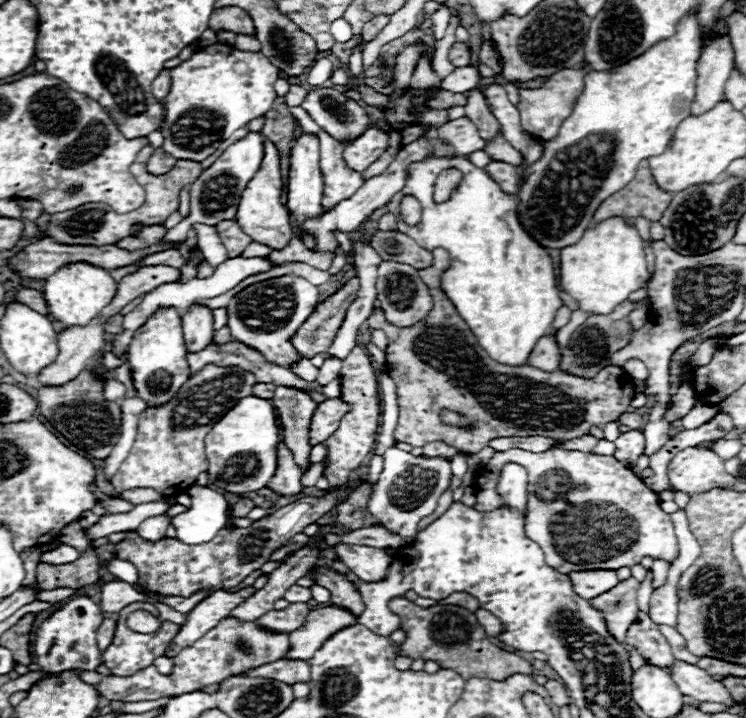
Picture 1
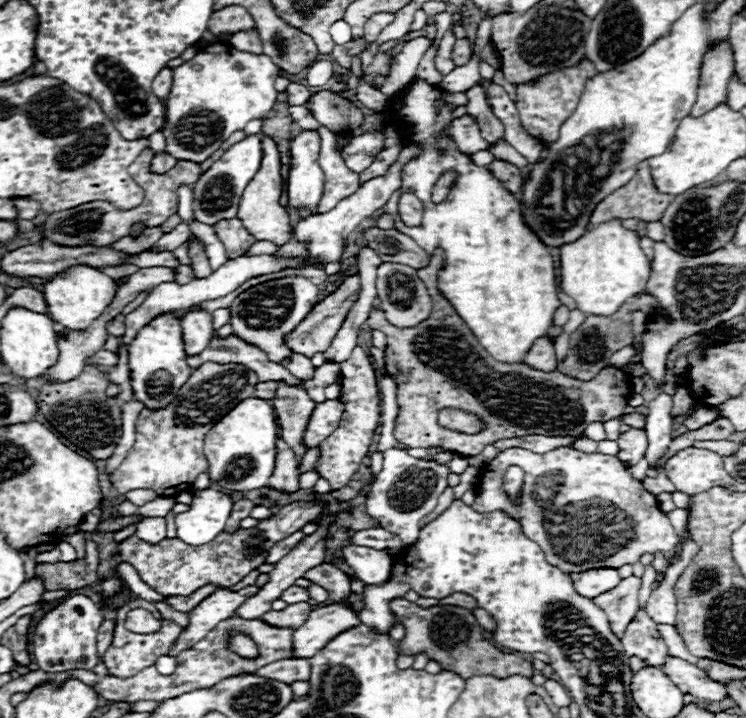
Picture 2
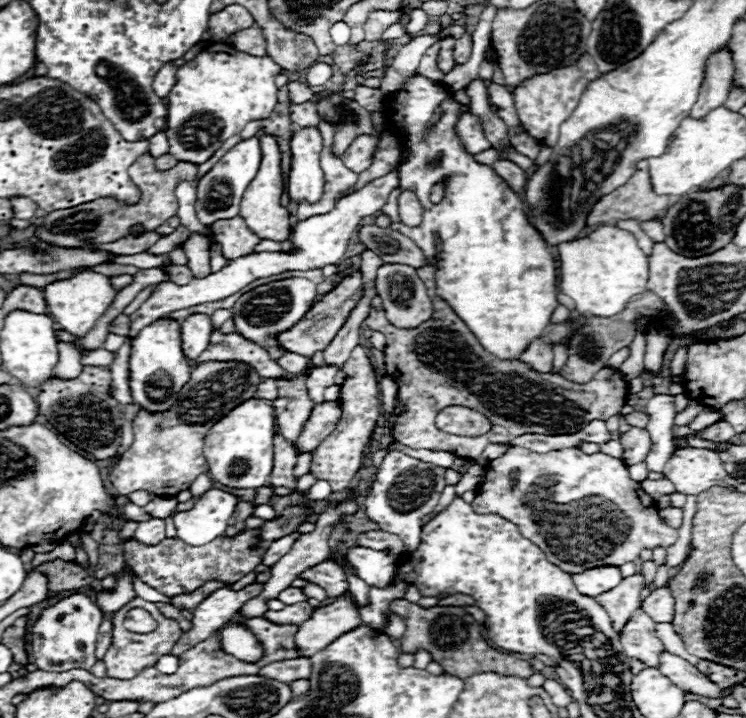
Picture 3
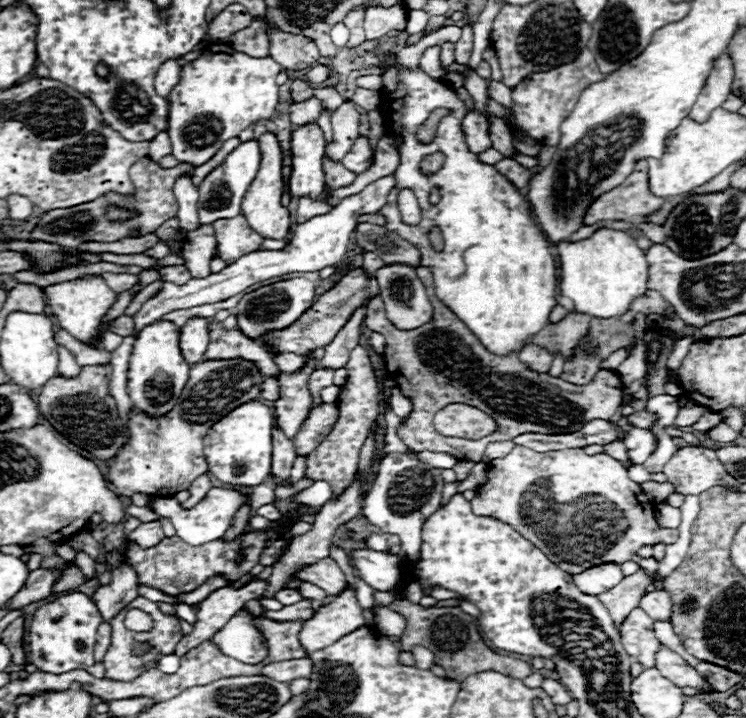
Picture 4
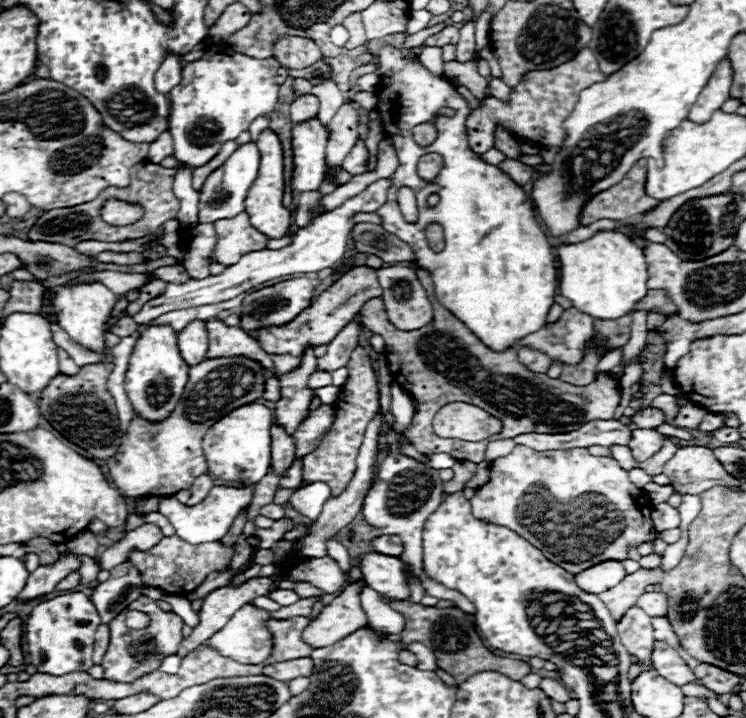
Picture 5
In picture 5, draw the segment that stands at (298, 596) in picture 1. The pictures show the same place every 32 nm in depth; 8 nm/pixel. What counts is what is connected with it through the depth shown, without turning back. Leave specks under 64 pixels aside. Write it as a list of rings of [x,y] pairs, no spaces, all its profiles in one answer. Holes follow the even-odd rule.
[[[272,590],[266,594],[270,600],[274,600],[280,606],[290,606],[292,602],[298,602],[298,594],[294,590]]]

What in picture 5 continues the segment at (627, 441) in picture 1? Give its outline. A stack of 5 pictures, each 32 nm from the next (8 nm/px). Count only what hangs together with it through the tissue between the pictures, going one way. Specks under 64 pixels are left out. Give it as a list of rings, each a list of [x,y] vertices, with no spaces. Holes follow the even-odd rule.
[[[654,428],[652,430],[634,430],[632,432],[632,442],[630,442],[630,450],[632,450],[632,456],[642,462],[650,456],[654,456],[664,444],[664,436],[658,434]]]

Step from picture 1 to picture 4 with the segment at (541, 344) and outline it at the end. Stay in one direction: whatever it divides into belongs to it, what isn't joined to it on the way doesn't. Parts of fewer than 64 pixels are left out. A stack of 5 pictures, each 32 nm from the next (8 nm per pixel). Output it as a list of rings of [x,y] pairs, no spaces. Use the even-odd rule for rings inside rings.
[[[532,344],[524,346],[518,352],[518,358],[520,358],[520,362],[524,362],[534,372],[548,372],[550,364],[552,364],[552,354],[544,352],[544,348],[538,348]]]

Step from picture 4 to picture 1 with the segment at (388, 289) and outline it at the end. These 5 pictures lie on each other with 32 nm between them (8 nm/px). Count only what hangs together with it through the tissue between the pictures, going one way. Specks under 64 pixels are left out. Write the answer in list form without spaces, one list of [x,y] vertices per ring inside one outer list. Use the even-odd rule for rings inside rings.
[[[382,262],[378,266],[376,290],[378,290],[380,308],[384,310],[386,320],[398,328],[414,326],[422,318],[426,318],[428,312],[432,310],[432,296],[428,294],[428,286],[422,282],[422,278],[418,276],[418,270],[412,266],[398,264],[398,262]]]

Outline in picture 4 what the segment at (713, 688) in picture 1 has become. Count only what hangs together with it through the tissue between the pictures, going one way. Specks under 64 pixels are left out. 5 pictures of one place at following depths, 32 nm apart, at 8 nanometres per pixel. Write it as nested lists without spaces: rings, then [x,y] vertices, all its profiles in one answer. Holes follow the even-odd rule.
[[[660,644],[658,652],[656,652],[656,664],[654,668],[668,678],[670,682],[674,682],[676,686],[684,688],[684,686],[694,686],[694,688],[702,688],[706,692],[714,692],[698,674],[692,666],[686,664],[686,660],[682,660],[676,652],[672,652],[670,648],[666,648],[664,644]]]

